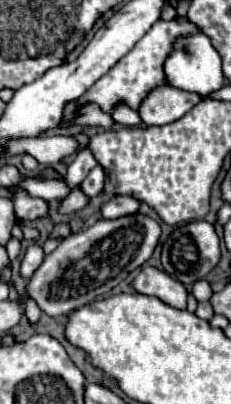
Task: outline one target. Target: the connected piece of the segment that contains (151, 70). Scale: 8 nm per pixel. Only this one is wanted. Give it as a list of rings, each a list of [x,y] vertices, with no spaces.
[[[159,19],[137,43],[135,47],[113,67],[109,69],[109,73],[105,73],[87,93],[85,97],[81,97],[81,101],[75,101],[73,105],[69,105],[69,109],[65,109],[65,117],[63,117],[63,123],[61,125],[69,125],[69,119],[73,117],[73,111],[87,103],[87,101],[93,101],[97,103],[105,113],[111,113],[111,109],[117,105],[117,103],[127,103],[129,107],[137,109],[139,103],[145,99],[145,95],[157,87],[157,85],[165,85],[165,75],[163,75],[163,61],[165,57],[169,55],[169,49],[171,49],[171,43],[177,39],[177,37],[183,37],[183,35],[189,35],[189,33],[197,33],[197,27],[191,25],[187,19],[173,19],[173,21],[163,21]]]

